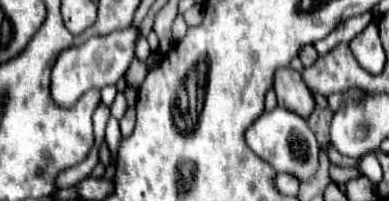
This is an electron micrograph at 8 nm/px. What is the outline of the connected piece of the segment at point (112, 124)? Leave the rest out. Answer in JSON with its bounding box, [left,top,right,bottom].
[107,117,121,155]

